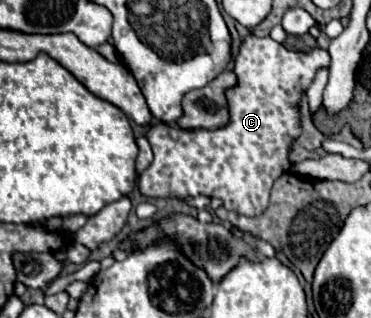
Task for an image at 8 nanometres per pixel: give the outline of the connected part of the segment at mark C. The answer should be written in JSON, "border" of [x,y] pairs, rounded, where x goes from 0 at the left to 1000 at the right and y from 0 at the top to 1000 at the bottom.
{"border":[[[668,104],[647,142],[647,167],[631,186],[631,230],[642,242],[636,267],[609,280],[620,374],[588,406],[480,406],[447,387],[420,387],[399,406],[399,443],[415,475],[410,519],[372,563],[372,594],[394,619],[437,626],[507,626],[507,619],[588,619],[604,632],[609,657],[642,664],[652,676],[701,676],[722,651],[722,613],[744,563],[755,563],[782,531],[782,462],[814,425],[809,381],[809,311],[814,292],[841,267],[857,217],[889,211],[889,173],[879,154],[841,154],[836,167],[782,160],[733,116],[690,116]]]}

